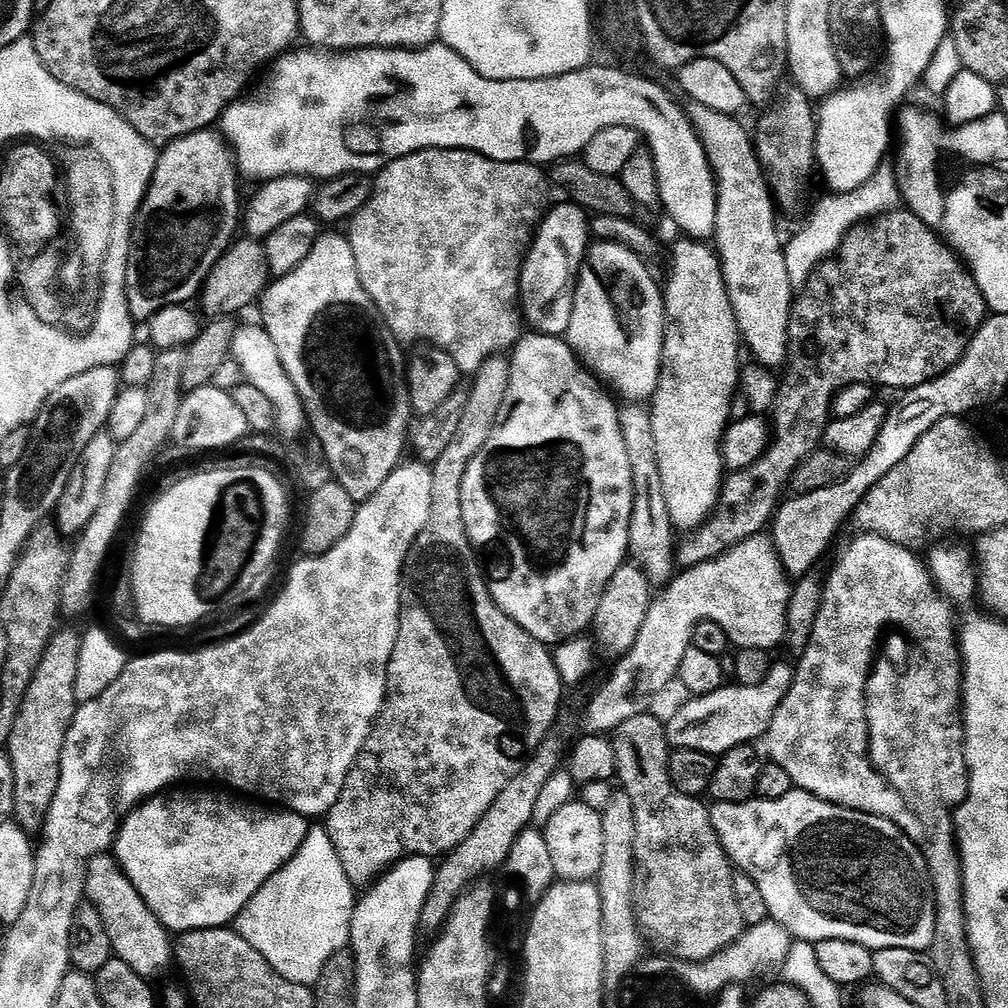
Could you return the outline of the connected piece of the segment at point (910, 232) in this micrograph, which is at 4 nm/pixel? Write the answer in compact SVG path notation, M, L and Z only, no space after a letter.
M907 210L885 212L883 216L877 217L876 220L867 226L853 229L853 232L845 238L844 245L841 246L838 255L821 264L818 271L807 280L803 288L799 289L798 295L795 297L792 305L792 317L788 323L786 371L783 373L783 375L785 374L784 381L783 378L779 381L776 390L775 407L770 412L770 418L772 418L772 424L770 420L770 443L767 445L764 455L760 457L758 462L746 466L746 470L738 470L731 473L723 481L720 499L717 501L716 507L712 509L711 515L699 528L695 529L691 534L685 535L688 537L681 544L679 541L675 545L675 563L681 569L694 568L699 564L706 564L711 560L718 559L723 552L729 552L734 546L746 542L750 537L761 535L771 525L772 517L776 515L776 510L780 507L782 497L785 495L785 493L783 494L784 487L787 489L791 485L792 476L796 473L796 468L806 457L811 456L813 452L821 447L824 439L824 430L830 423L832 401L837 392L842 391L844 387L850 387L851 384L866 384L875 386L877 389L880 387L907 390L930 382L935 376L941 376L942 373L950 370L960 361L966 346L972 340L973 334L984 325L989 312L990 309L985 304L972 278L972 273L968 271L964 261L933 232L930 226L926 226L926 222L922 222L922 218L918 218L914 213Z

